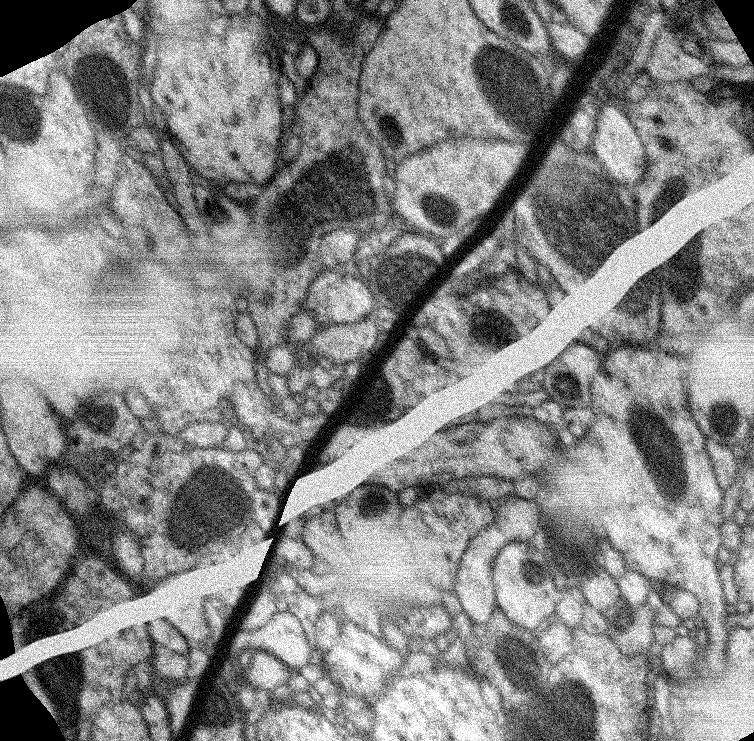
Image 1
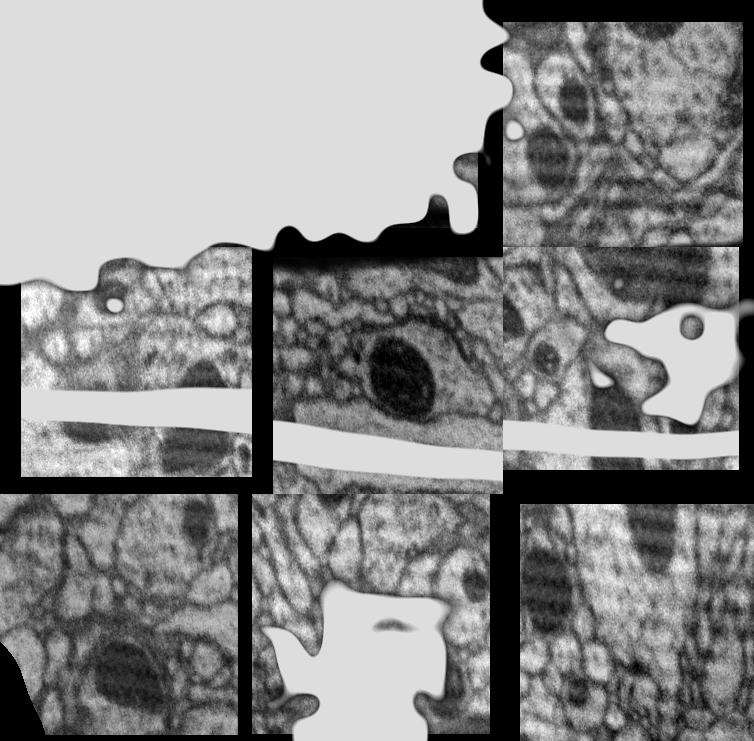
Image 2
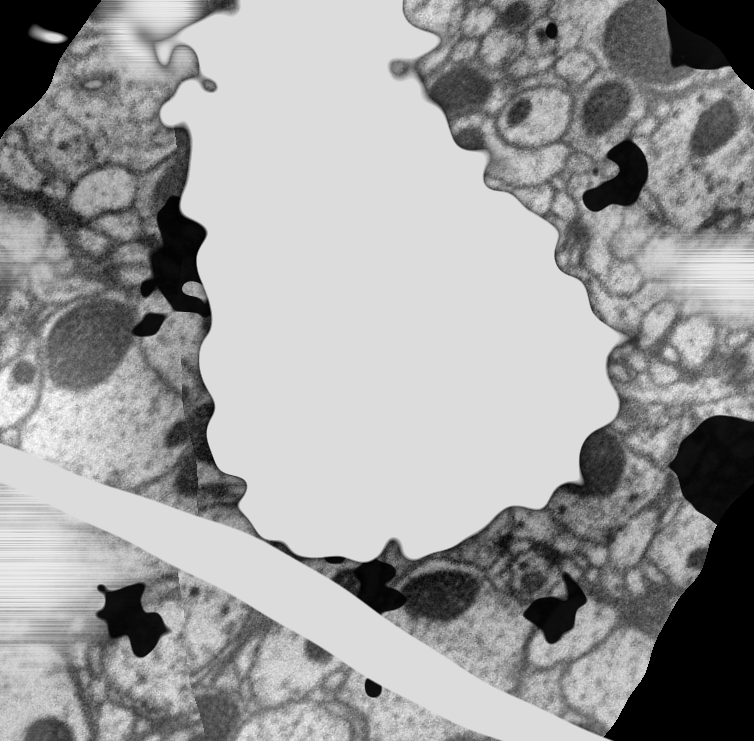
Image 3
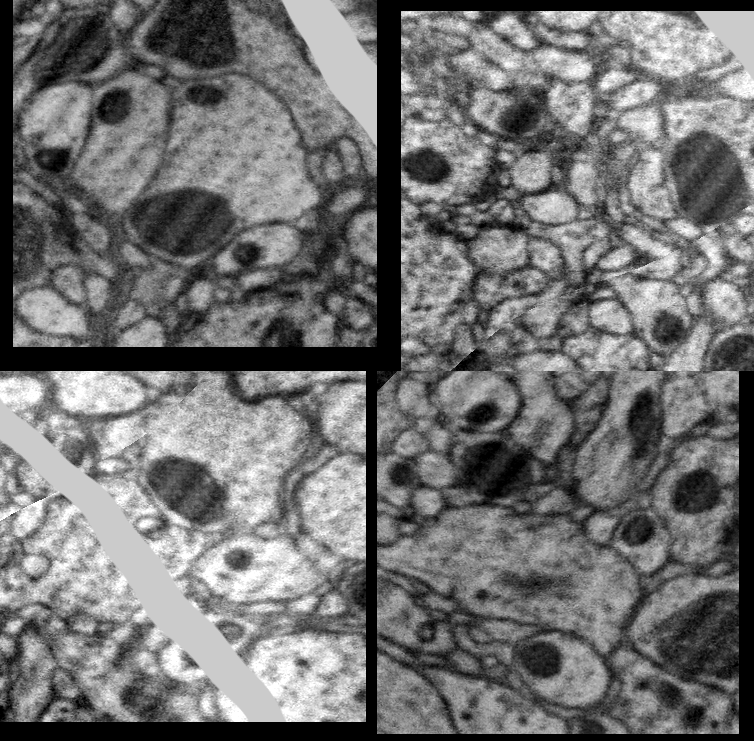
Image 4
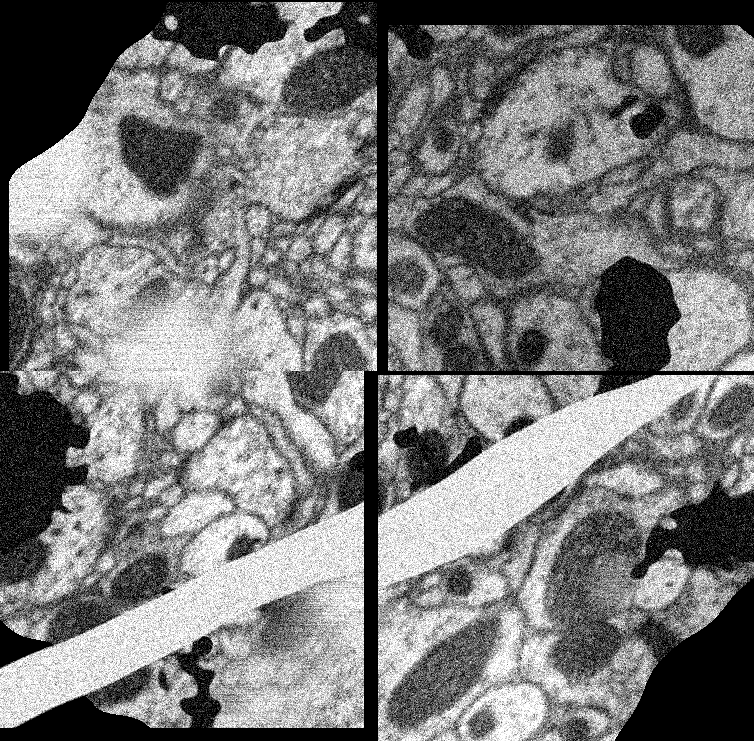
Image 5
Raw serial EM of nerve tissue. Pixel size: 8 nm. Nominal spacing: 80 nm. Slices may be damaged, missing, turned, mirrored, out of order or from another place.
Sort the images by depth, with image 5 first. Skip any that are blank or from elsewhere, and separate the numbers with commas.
5, 2, 1, 4, 3

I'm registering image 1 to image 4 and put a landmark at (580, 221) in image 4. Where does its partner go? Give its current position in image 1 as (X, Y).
(282, 603)

